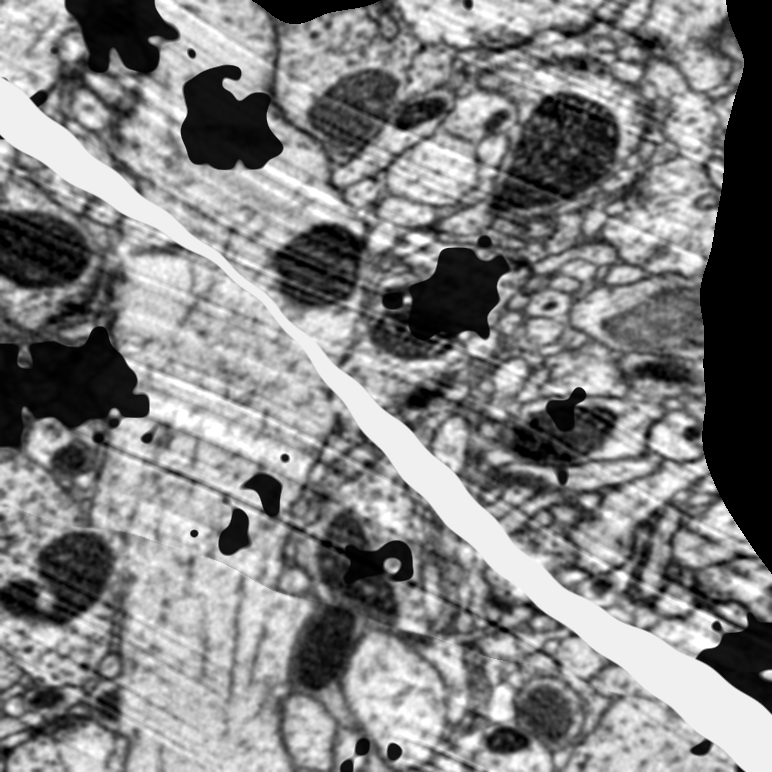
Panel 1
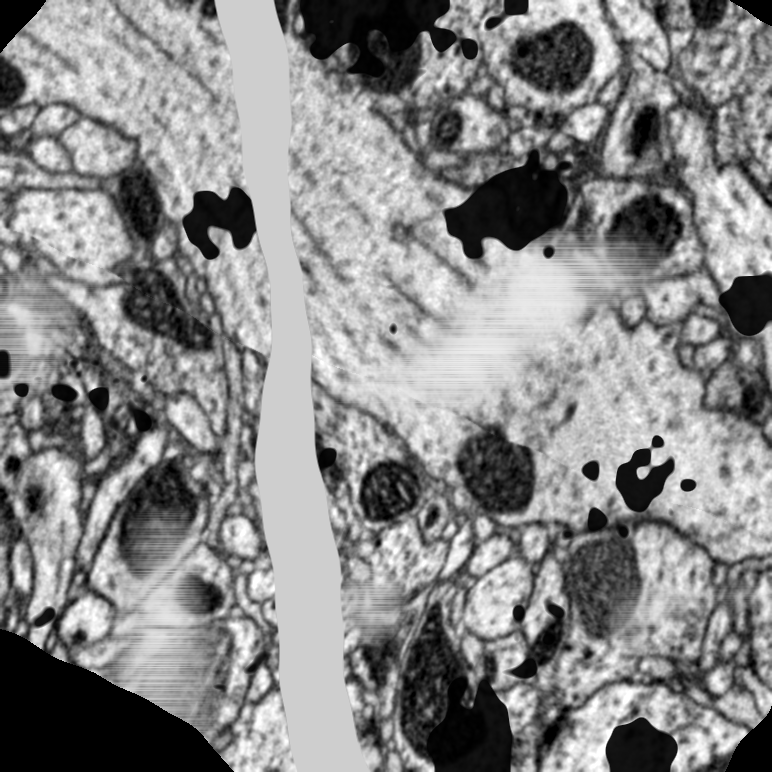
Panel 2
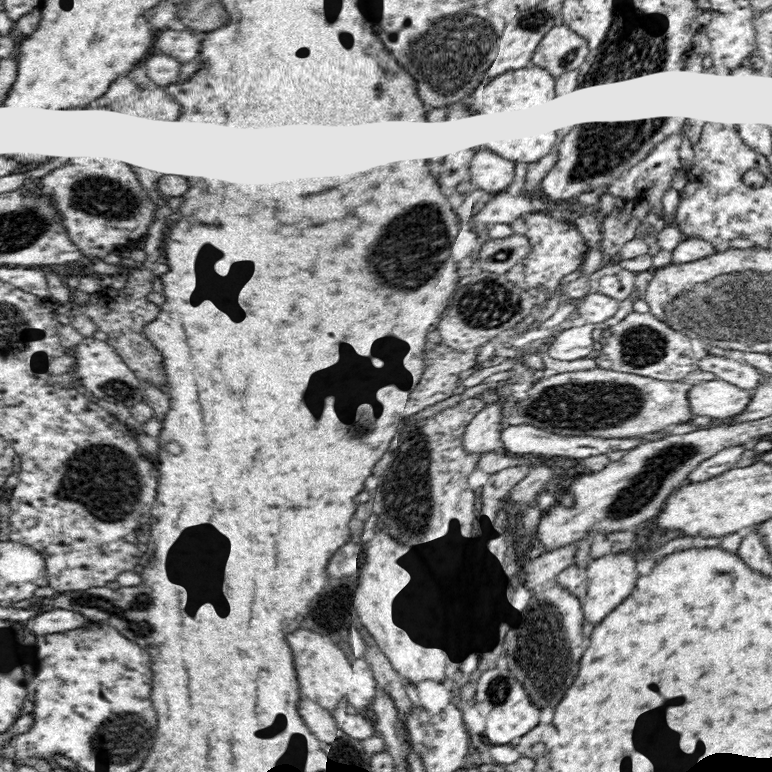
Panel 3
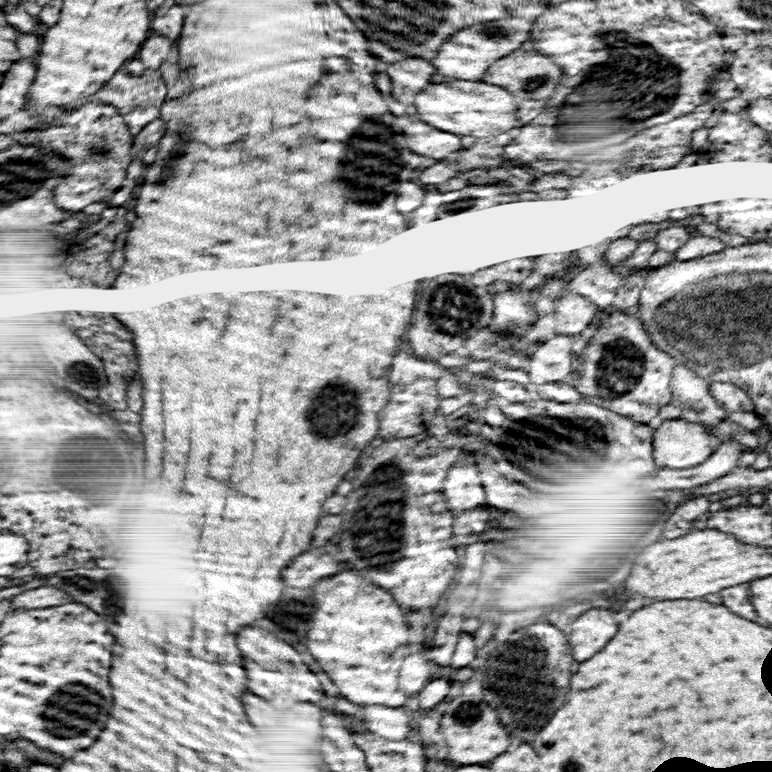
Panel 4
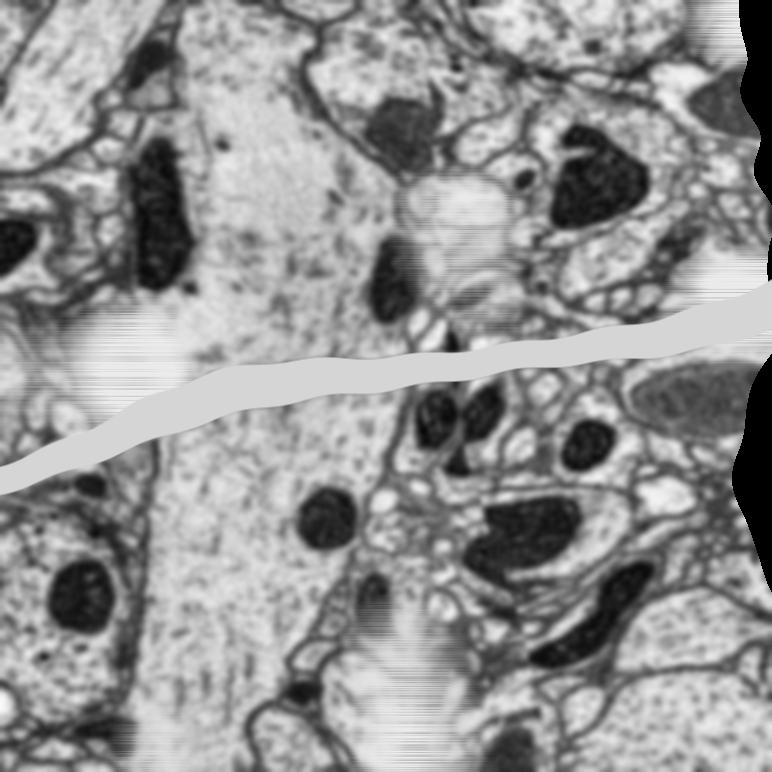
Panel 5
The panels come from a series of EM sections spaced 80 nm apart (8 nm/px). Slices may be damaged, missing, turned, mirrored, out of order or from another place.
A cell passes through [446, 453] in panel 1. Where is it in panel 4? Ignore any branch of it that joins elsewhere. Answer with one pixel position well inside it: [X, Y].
[463, 491]

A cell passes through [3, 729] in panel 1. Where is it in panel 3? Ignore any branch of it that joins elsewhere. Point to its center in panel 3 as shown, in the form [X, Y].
[58, 620]

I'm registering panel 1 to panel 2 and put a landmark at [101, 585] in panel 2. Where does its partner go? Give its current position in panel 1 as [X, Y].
[634, 440]

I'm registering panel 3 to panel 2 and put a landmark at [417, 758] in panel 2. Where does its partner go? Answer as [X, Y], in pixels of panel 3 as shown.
[673, 49]

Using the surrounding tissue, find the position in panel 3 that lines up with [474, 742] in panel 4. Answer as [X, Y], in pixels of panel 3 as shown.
[502, 722]

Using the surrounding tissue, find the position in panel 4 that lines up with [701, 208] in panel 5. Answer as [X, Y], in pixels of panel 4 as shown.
[728, 113]

